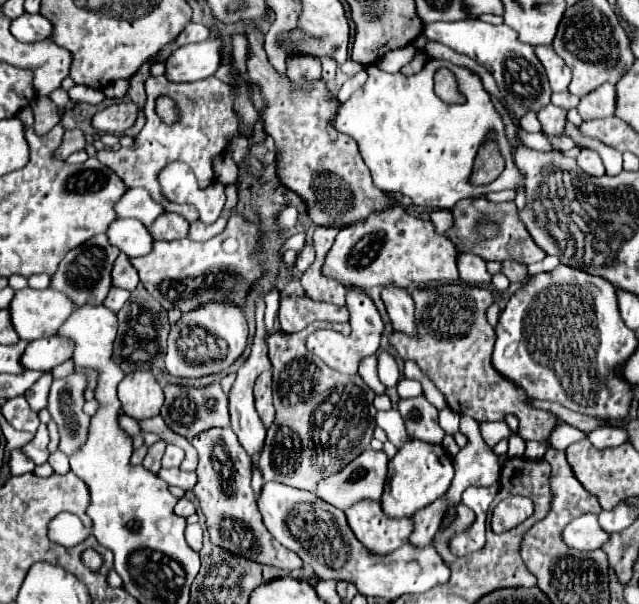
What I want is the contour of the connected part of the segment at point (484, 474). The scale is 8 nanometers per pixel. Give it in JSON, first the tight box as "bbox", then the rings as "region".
{"bbox":[447,415,499,498],"region":[[[461,415],[459,430],[468,442],[453,458],[455,478],[447,490],[449,498],[459,498],[469,486],[489,487],[499,480],[497,456],[481,438],[479,423],[470,416]]]}

